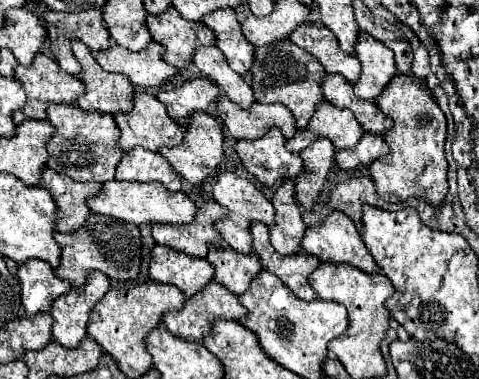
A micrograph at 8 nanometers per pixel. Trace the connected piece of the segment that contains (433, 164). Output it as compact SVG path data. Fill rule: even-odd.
M395 75L377 99L377 105L393 119L393 129L385 135L391 151L369 167L377 193L389 203L403 203L409 197L419 197L431 207L441 207L447 195L447 159L443 149L447 123L433 93L413 75Z

